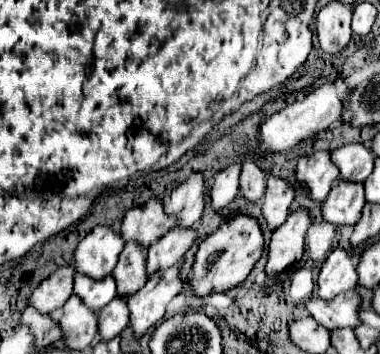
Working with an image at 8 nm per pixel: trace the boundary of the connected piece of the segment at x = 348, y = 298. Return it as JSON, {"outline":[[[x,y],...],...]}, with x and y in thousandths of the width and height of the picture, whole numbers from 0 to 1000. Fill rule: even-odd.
{"outline":[[[934,816],[908,822],[887,833],[871,850],[855,850],[845,839],[813,839],[803,850],[803,873],[813,890],[850,924],[882,929],[882,924],[934,924],[939,879],[945,879],[945,828]]]}

